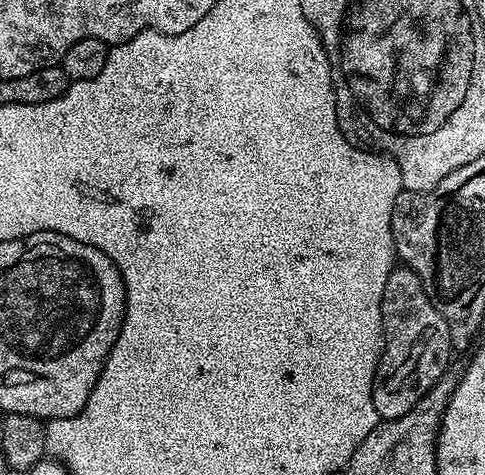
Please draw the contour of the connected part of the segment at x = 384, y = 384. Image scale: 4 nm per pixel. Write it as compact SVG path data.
M406 265L394 266L385 286L383 300L383 350L373 372L373 404L382 420L398 419L409 412L446 374L449 363L449 323L429 297L425 282Z

